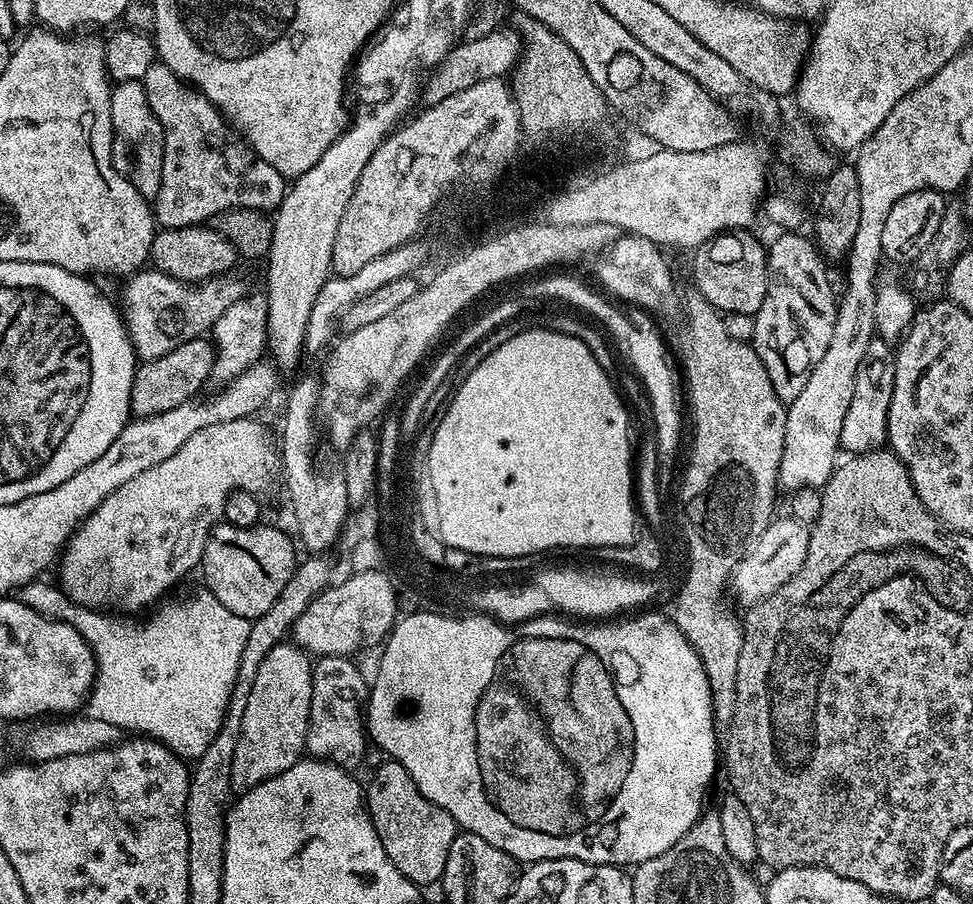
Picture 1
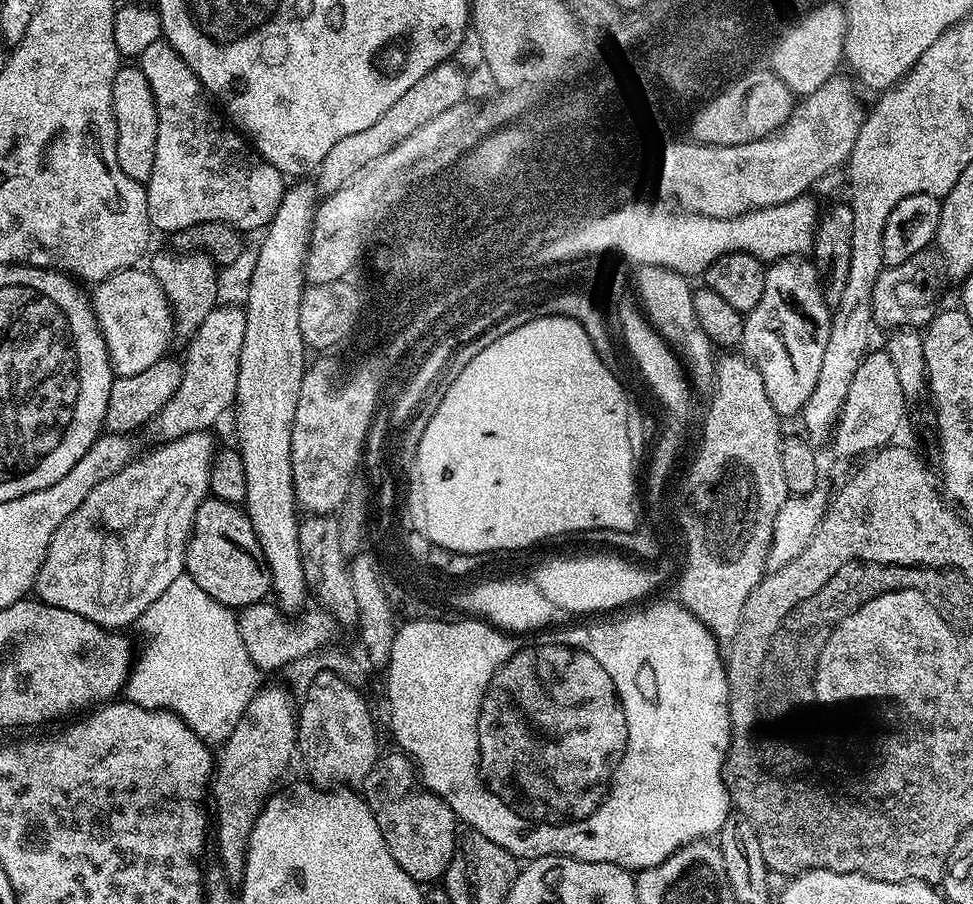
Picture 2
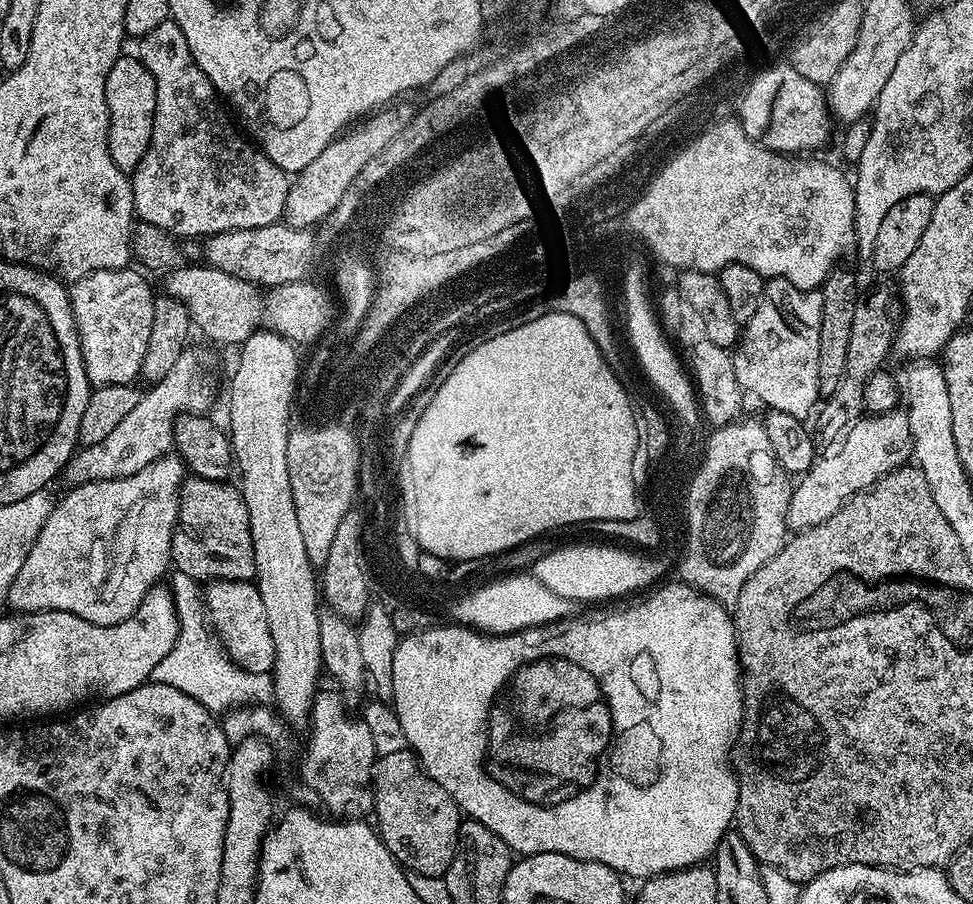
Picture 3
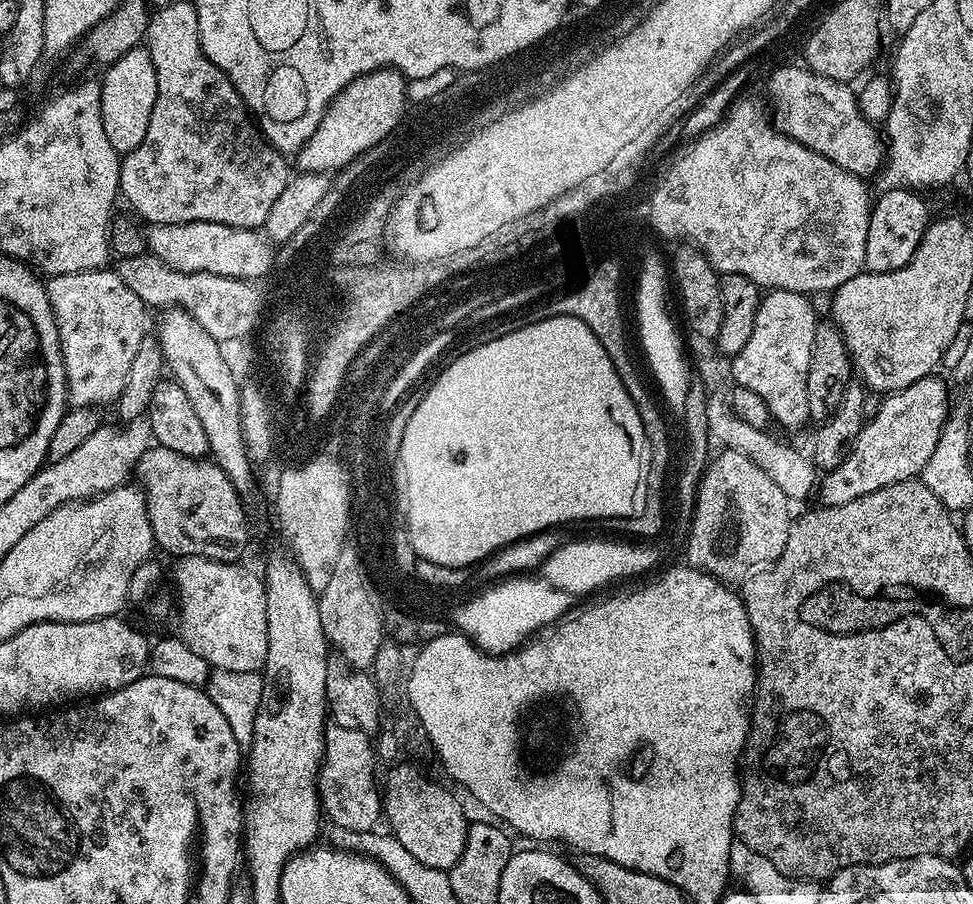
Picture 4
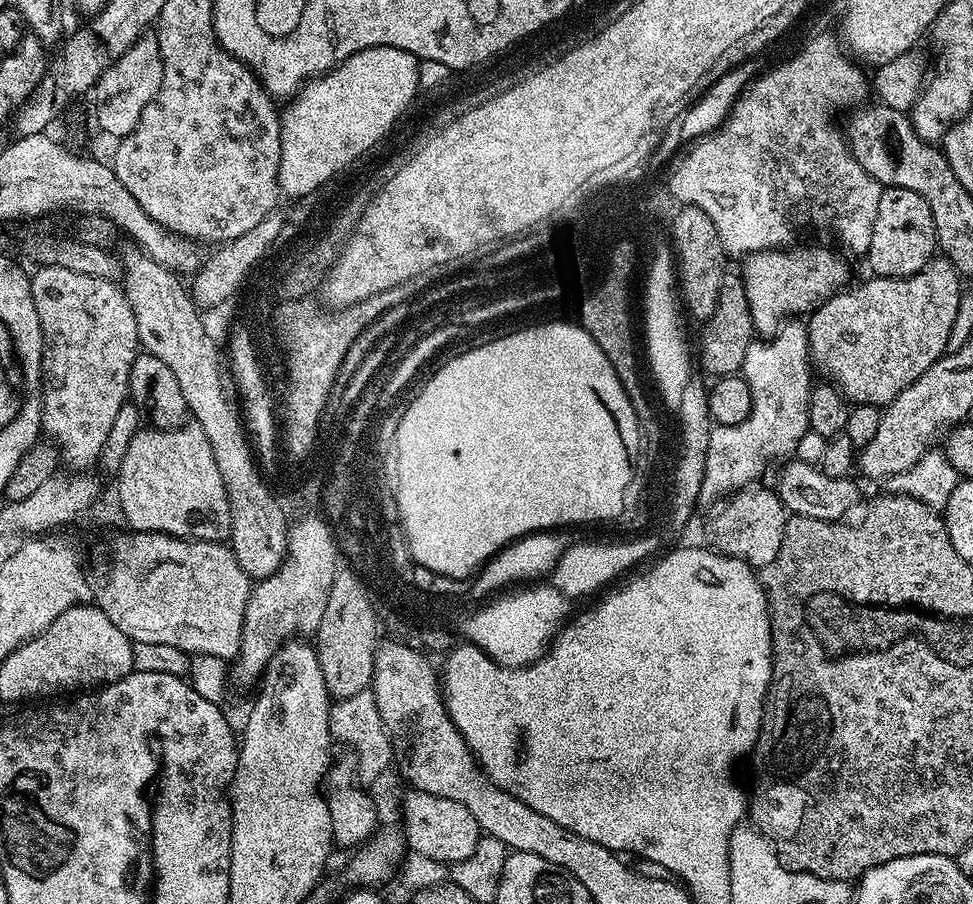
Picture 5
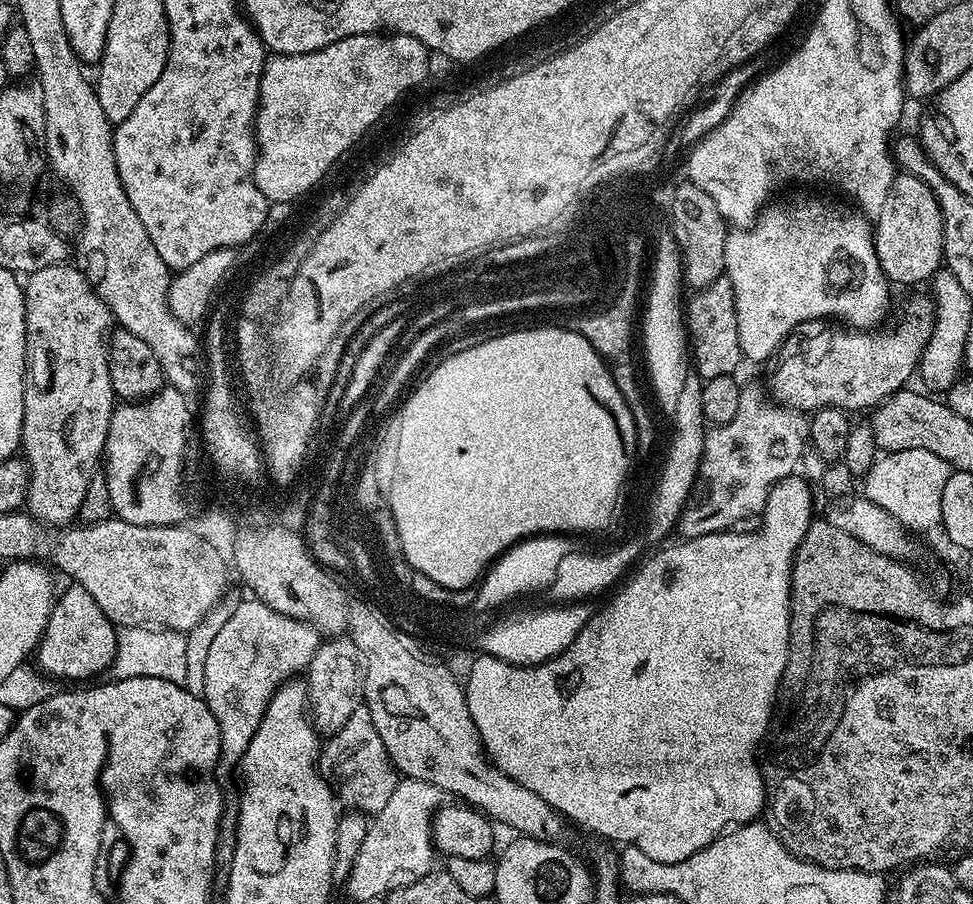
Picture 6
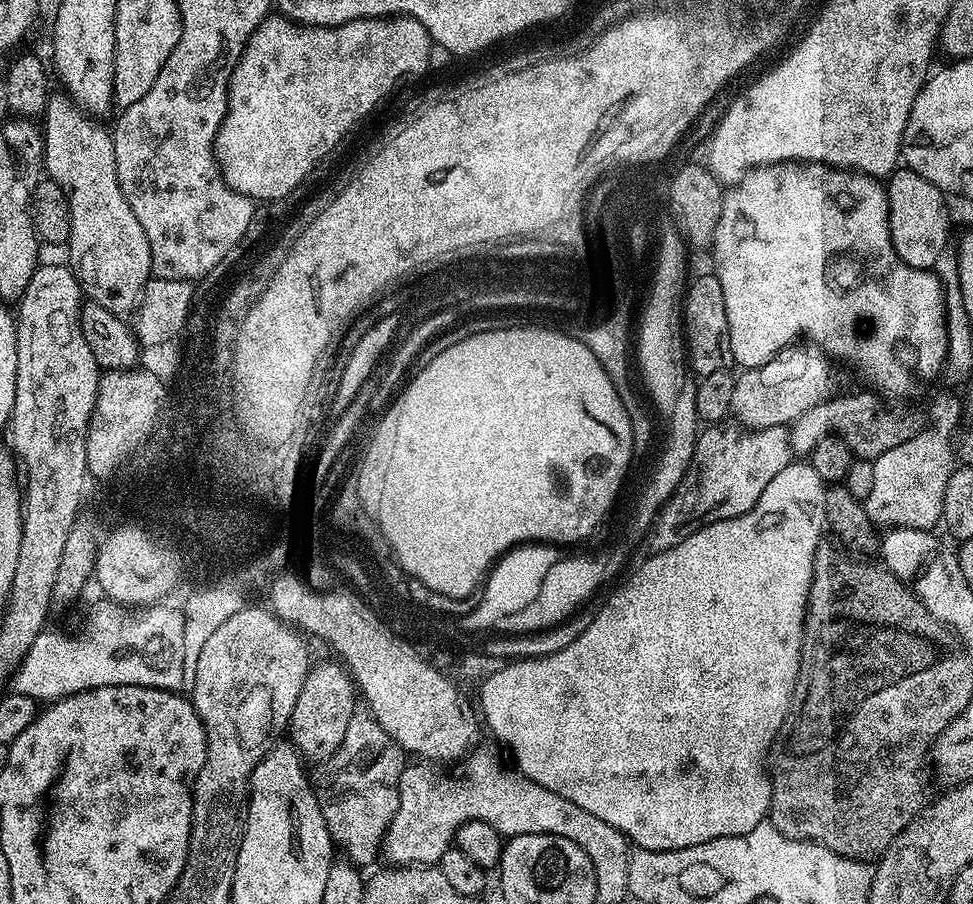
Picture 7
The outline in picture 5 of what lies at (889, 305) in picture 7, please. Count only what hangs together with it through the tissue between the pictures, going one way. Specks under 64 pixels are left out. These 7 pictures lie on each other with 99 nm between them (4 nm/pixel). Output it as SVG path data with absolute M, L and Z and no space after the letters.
M792 246L787 250L771 248L769 252L756 252L743 261L742 275L746 286L747 301L750 302L752 327L761 337L772 336L787 318L796 318L801 314L815 312L819 304L829 300L833 294L841 291L849 283L848 264L843 260L845 257L839 251L836 253L828 248L800 247Z

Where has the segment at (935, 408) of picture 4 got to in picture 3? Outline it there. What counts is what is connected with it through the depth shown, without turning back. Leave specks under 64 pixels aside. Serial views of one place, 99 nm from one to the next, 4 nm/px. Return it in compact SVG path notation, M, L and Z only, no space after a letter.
M907 411L868 414L857 419L848 430L836 452L813 460L812 465L795 481L788 507L788 527L793 533L805 532L826 522L826 518L834 518L850 497L873 488L888 472L905 467L913 459Z

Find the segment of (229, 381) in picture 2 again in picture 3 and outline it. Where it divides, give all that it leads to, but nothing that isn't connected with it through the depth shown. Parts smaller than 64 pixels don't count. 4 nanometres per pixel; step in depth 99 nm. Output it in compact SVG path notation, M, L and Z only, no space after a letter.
M188 346L184 349L178 362L175 362L174 366L171 367L170 372L161 381L153 383L148 388L150 389L149 392L145 391L141 395L138 406L134 406L134 410L130 410L130 414L126 414L126 418L122 418L122 422L118 422L118 426L114 426L114 431L106 434L106 438L102 438L102 442L94 442L81 447L73 455L62 473L63 479L69 480L67 482L69 485L75 486L95 480L124 478L138 474L138 470L150 466L150 462L167 456L173 451L174 433L181 417L185 414L204 414L209 411L208 407L212 404L212 380L208 377L207 366L200 361L199 354L192 348L192 346Z

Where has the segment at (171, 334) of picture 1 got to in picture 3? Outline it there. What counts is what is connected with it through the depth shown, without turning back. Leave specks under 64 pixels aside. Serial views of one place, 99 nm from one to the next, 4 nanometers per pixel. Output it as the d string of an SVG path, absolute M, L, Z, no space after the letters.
M134 268L91 272L71 281L68 288L68 301L80 339L88 383L93 386L130 384L140 376L153 325L156 296Z

